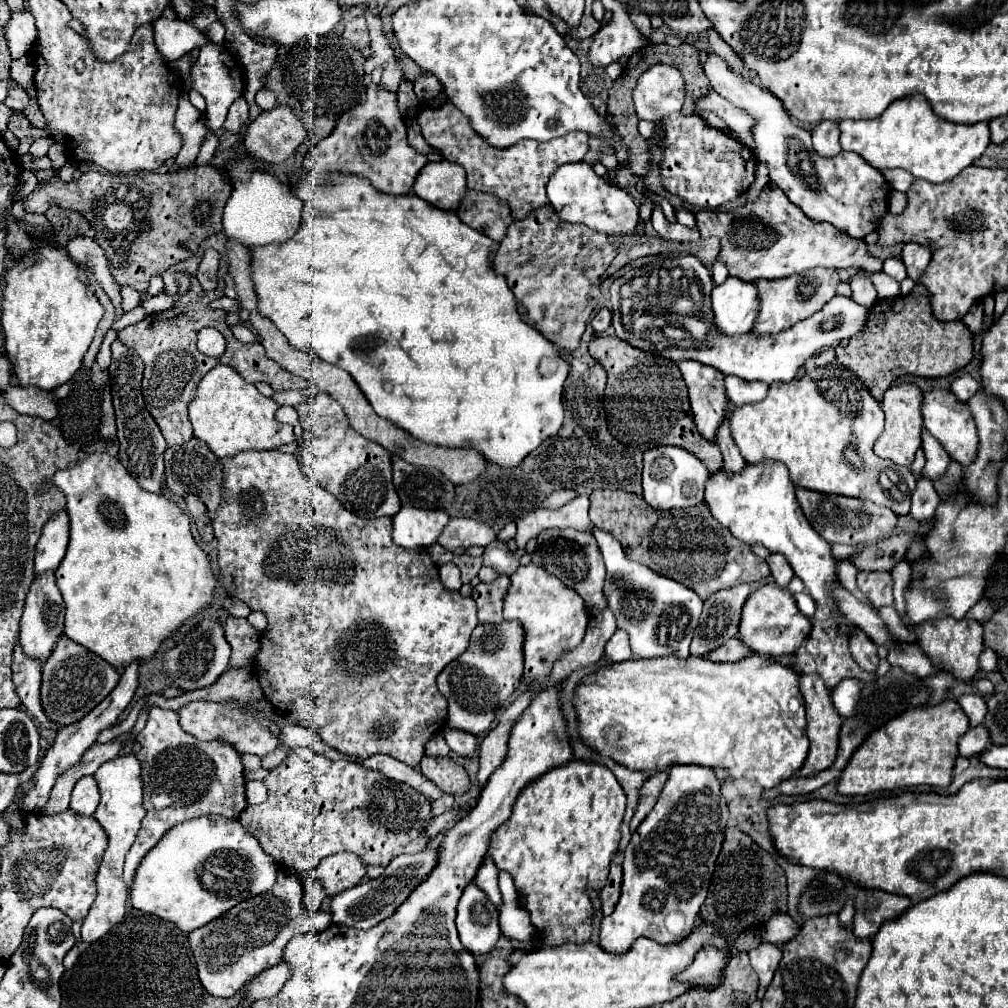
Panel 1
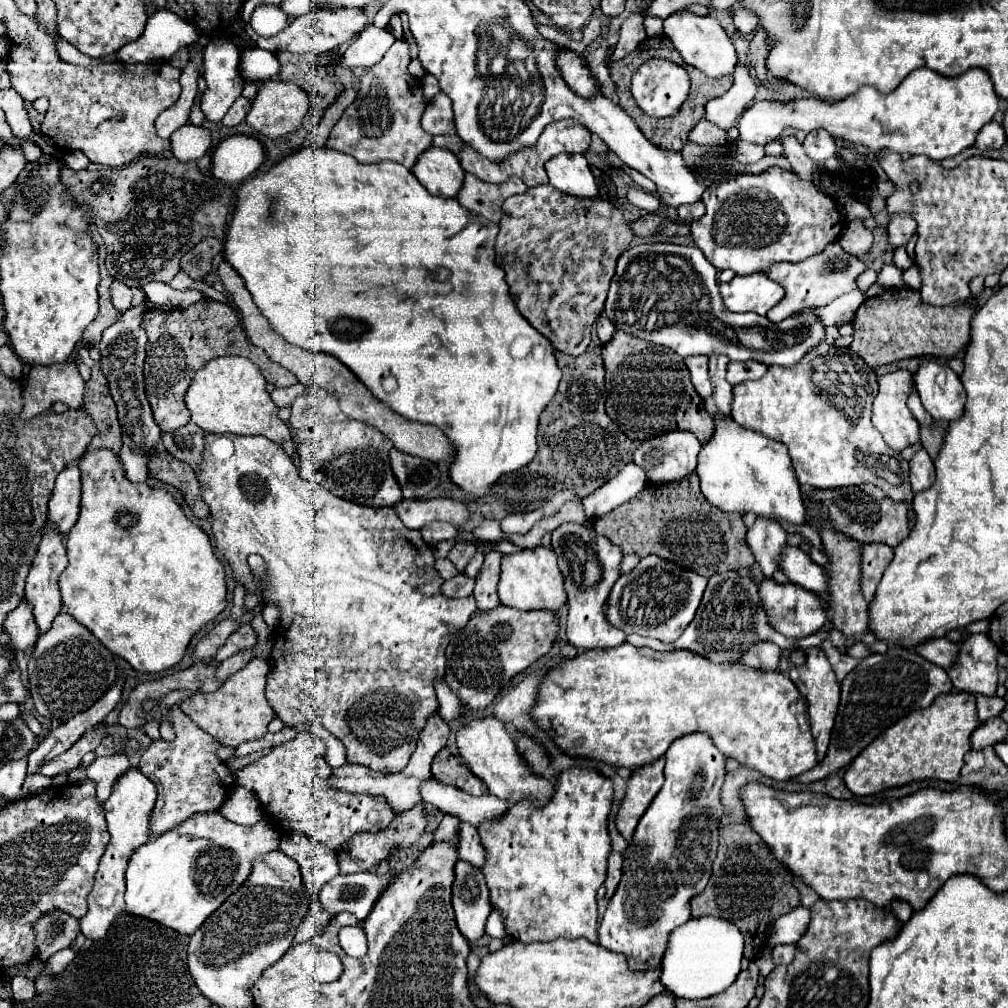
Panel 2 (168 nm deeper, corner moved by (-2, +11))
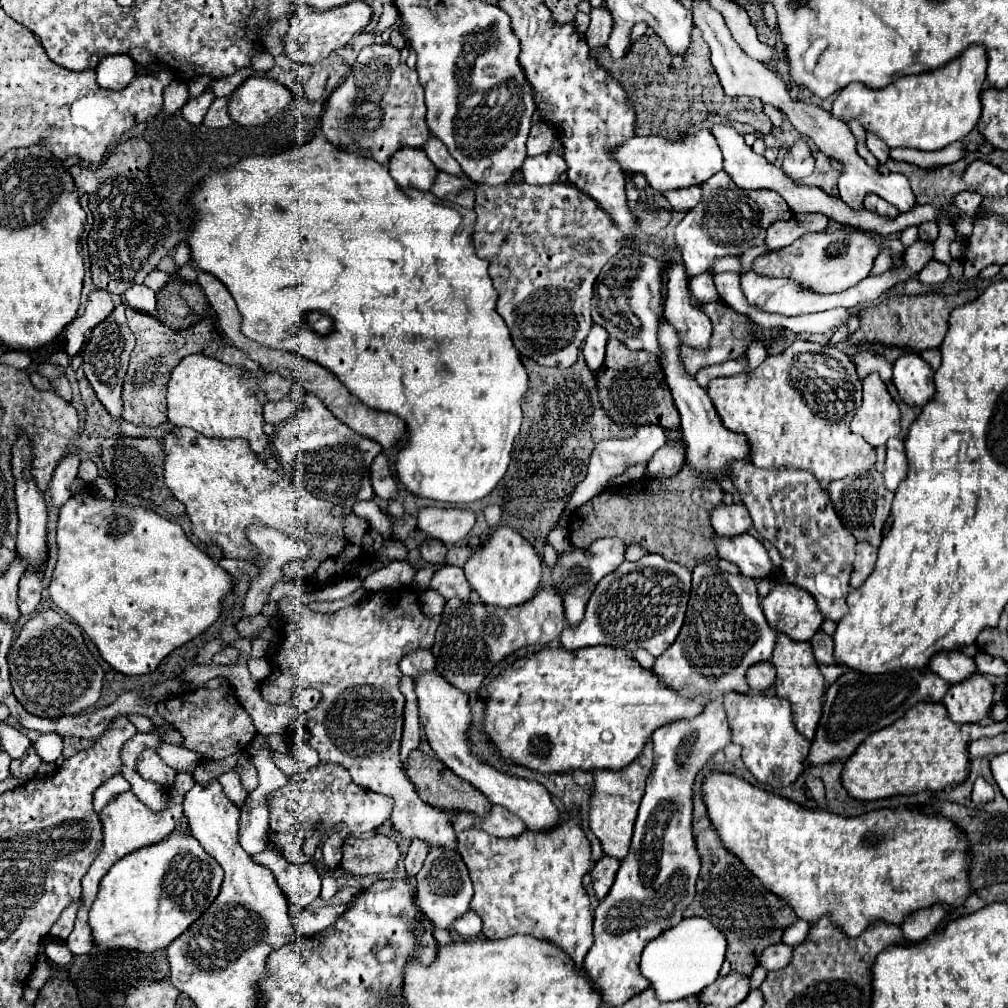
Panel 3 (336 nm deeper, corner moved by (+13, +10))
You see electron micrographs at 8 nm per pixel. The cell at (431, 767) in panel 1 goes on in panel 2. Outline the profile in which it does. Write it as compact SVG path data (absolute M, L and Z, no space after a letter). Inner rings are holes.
M441 749L435 759L433 759L433 767L431 767L431 773L437 781L445 783L445 785L451 785L451 787L457 787L469 795L485 795L487 793L487 785L477 779L469 769L467 765L461 763L459 757L451 755L449 749Z

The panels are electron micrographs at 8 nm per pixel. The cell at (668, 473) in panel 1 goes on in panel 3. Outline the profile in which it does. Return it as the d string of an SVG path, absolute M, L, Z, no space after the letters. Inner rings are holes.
M640 426L638 432L628 438L628 440L604 440L600 442L594 452L592 452L592 458L590 458L590 464L588 464L588 474L586 478L576 486L566 510L574 512L576 508L580 508L582 504L586 504L588 500L592 500L594 496L598 496L602 490L606 490L606 484L612 476L620 476L624 472L624 468L630 468L630 466L638 466L638 464L648 464L652 460L652 456L668 444L668 434L664 428L660 426Z

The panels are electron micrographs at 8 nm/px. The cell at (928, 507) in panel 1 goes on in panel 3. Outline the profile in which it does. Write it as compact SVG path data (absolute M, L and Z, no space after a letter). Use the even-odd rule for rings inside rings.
M900 438L888 440L888 454L886 454L886 470L884 470L884 482L890 492L896 492L900 482L908 476L908 458L904 450L904 442Z

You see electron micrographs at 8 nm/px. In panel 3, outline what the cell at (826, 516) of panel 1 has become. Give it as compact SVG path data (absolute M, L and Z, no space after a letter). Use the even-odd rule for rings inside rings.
M872 468L872 472L862 472L860 476L848 476L848 478L830 482L826 486L826 494L832 500L832 506L840 518L840 522L852 532L852 536L858 542L866 540L874 548L878 548L882 542L882 526L886 524L886 520L890 516L890 506L894 500L894 494L888 492L888 488L884 486L882 472Z

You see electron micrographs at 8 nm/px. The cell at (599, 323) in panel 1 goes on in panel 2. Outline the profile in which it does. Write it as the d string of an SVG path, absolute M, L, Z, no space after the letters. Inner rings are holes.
M601 315L599 317L599 321L597 321L597 335L599 335L599 339L601 339L601 343L605 345L611 337L613 337L613 333L615 333L615 325L605 317L605 315Z

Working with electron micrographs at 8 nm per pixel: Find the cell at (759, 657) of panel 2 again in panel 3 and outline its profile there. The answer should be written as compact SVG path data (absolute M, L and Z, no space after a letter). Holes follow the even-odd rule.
M756 662L746 670L746 682L752 692L762 692L774 682L774 668L770 662Z

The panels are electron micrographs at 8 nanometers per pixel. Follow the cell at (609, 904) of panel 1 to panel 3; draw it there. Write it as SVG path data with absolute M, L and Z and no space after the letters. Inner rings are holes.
M604 856L604 858L598 860L598 862L594 864L594 868L590 870L592 884L594 884L594 892L596 892L598 900L602 900L602 898L608 894L612 882L614 882L614 874L616 874L616 868L618 868L618 866L620 866L620 860L610 858L610 856Z

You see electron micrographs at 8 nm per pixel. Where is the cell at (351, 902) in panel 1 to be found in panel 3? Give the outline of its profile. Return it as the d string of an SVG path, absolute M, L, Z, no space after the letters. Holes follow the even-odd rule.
M268 850L256 854L254 860L274 872L282 892L298 908L308 908L316 898L320 898L320 878L314 864L296 866L284 856L276 856L276 852Z

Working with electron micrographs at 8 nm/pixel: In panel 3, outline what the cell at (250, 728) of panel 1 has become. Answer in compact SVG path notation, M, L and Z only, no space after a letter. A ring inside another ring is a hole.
M224 680L218 688L200 688L196 692L176 694L158 702L158 714L166 720L176 724L176 730L184 736L184 748L200 752L204 758L224 760L240 750L244 750L256 736L254 722L244 706L238 702L232 686Z

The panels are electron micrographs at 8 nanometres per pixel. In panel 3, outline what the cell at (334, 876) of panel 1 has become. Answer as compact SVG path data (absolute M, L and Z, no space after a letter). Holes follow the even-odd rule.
M374 834L370 838L348 838L342 846L340 868L352 876L390 872L400 858L398 844L384 836Z

